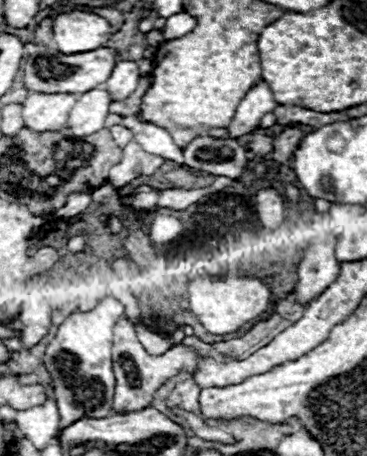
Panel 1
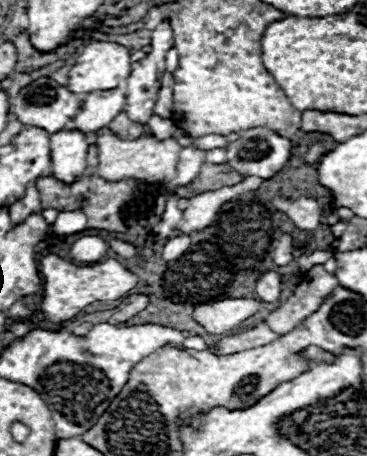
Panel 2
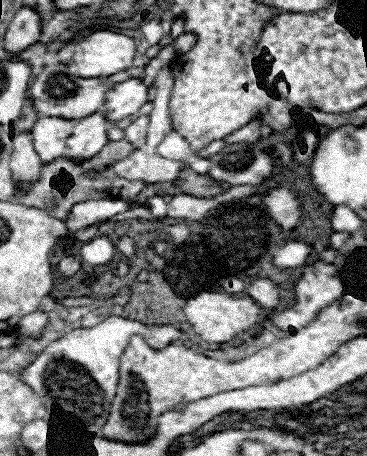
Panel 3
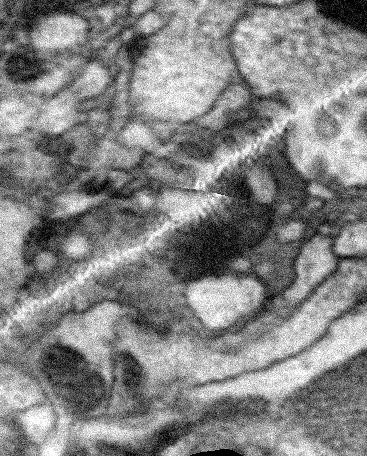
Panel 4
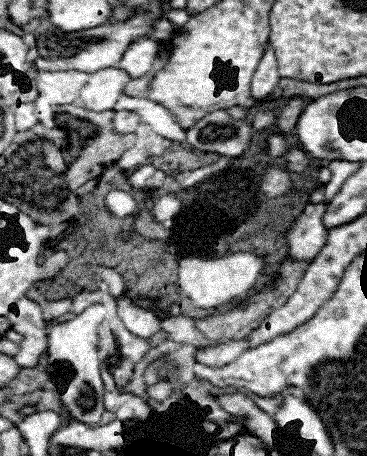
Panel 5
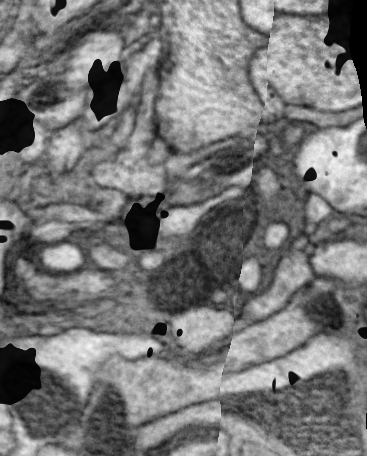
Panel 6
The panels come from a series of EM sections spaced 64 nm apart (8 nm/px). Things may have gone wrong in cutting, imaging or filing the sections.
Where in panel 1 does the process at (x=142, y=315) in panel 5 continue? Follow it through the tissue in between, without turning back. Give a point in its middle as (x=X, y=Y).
(x=156, y=345)

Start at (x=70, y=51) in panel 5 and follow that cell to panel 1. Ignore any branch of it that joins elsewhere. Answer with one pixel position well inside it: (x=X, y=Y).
(x=47, y=71)

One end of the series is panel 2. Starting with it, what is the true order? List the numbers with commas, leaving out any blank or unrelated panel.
2, 6, 3, 4, 1, 5

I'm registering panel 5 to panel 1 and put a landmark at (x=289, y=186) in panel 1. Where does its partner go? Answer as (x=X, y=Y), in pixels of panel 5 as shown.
(x=294, y=151)

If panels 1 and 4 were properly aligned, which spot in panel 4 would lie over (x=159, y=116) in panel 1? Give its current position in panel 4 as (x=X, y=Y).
(x=136, y=112)

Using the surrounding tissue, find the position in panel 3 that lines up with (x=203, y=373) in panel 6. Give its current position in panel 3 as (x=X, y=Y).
(x=229, y=362)

